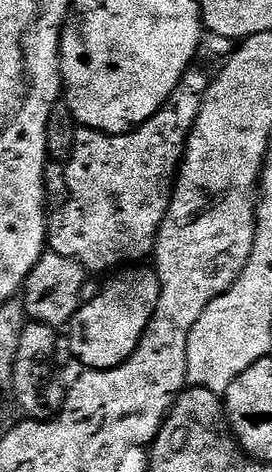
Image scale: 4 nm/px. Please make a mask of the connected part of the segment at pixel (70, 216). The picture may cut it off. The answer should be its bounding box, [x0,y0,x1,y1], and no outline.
[47,67,210,274]

